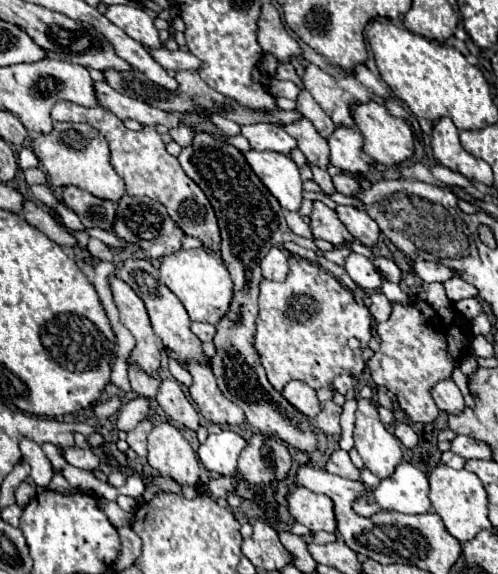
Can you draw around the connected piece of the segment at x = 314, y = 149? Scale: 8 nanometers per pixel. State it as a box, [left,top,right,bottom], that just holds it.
[282,120,330,170]

